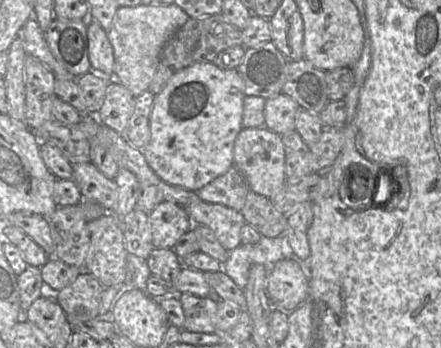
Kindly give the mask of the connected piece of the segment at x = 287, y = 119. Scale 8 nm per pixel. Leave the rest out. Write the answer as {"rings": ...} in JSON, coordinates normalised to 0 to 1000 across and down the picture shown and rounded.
{"rings":[[[633,270],[605,284],[599,307],[599,365],[635,391],[669,371],[671,333],[683,310],[655,276]]]}

